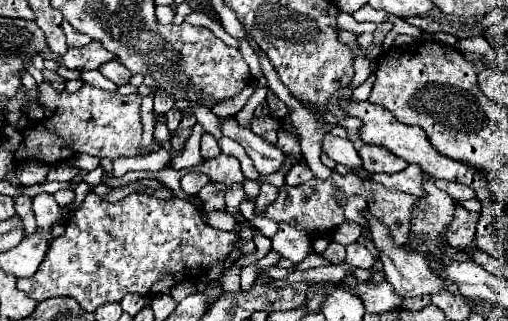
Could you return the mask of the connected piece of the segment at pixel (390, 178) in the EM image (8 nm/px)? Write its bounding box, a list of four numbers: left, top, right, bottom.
[370,164,424,198]

